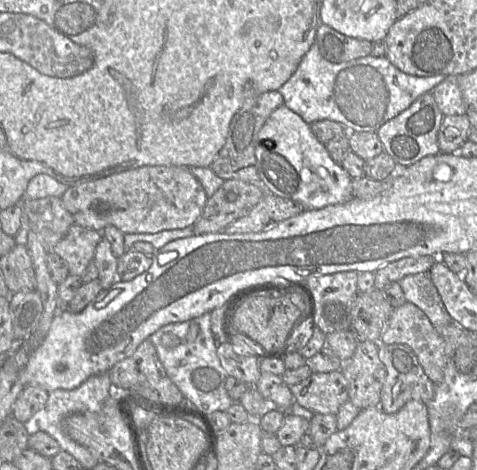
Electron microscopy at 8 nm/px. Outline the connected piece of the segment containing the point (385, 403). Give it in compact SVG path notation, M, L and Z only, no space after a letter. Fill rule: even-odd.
M379 344L379 358L386 368L386 378L380 394L380 407L385 413L396 413L410 400L418 400L427 405L433 399L435 383L425 374L410 347L404 344Z

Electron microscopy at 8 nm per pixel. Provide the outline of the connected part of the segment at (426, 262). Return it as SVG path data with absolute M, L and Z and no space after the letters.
M430 255L413 256L391 262L374 273L374 286L376 289L382 290L390 283L399 282L407 275L427 272L431 269L436 257Z

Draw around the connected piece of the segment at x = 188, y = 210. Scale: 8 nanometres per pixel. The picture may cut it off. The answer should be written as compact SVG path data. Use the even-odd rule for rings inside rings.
M142 166L133 168L94 181L81 183L75 186L69 186L61 197L61 201L65 209L72 214L75 224L95 231L102 231L106 226L112 225L118 228L124 234L153 234L165 230L184 229L186 227L193 226L201 216L207 200L208 197L206 196L203 186L198 181L198 179L190 172L189 168L176 166Z

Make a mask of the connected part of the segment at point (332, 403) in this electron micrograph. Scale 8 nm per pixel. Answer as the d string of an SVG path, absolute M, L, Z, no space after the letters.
M339 370L312 373L300 383L290 386L290 390L294 401L314 414L336 415L341 405L349 400L348 383Z

